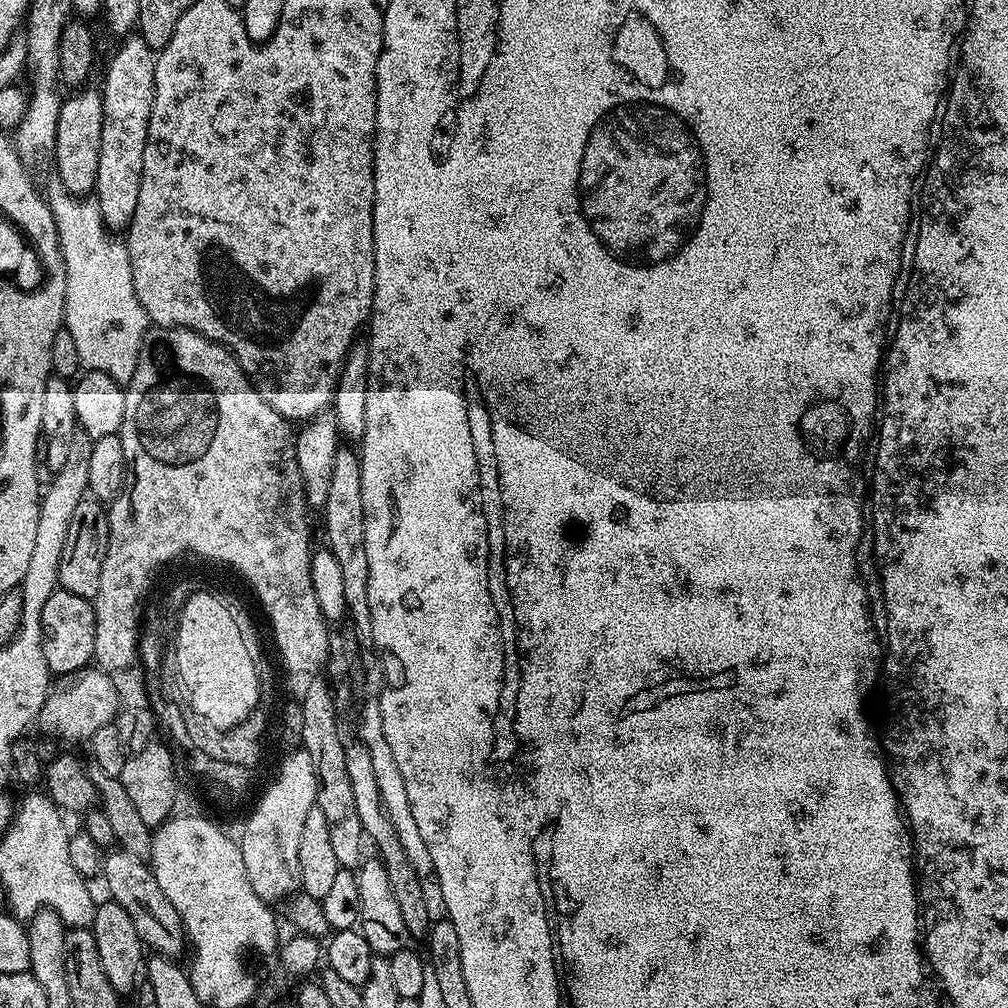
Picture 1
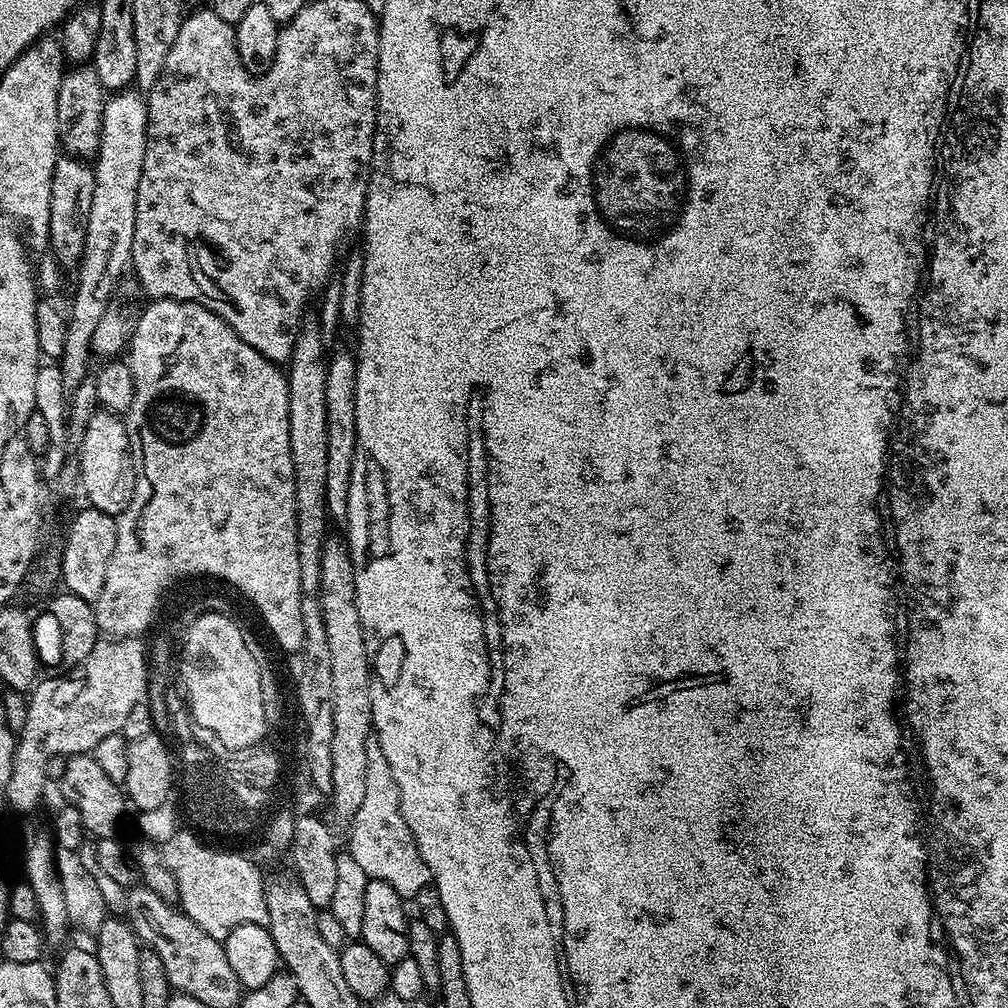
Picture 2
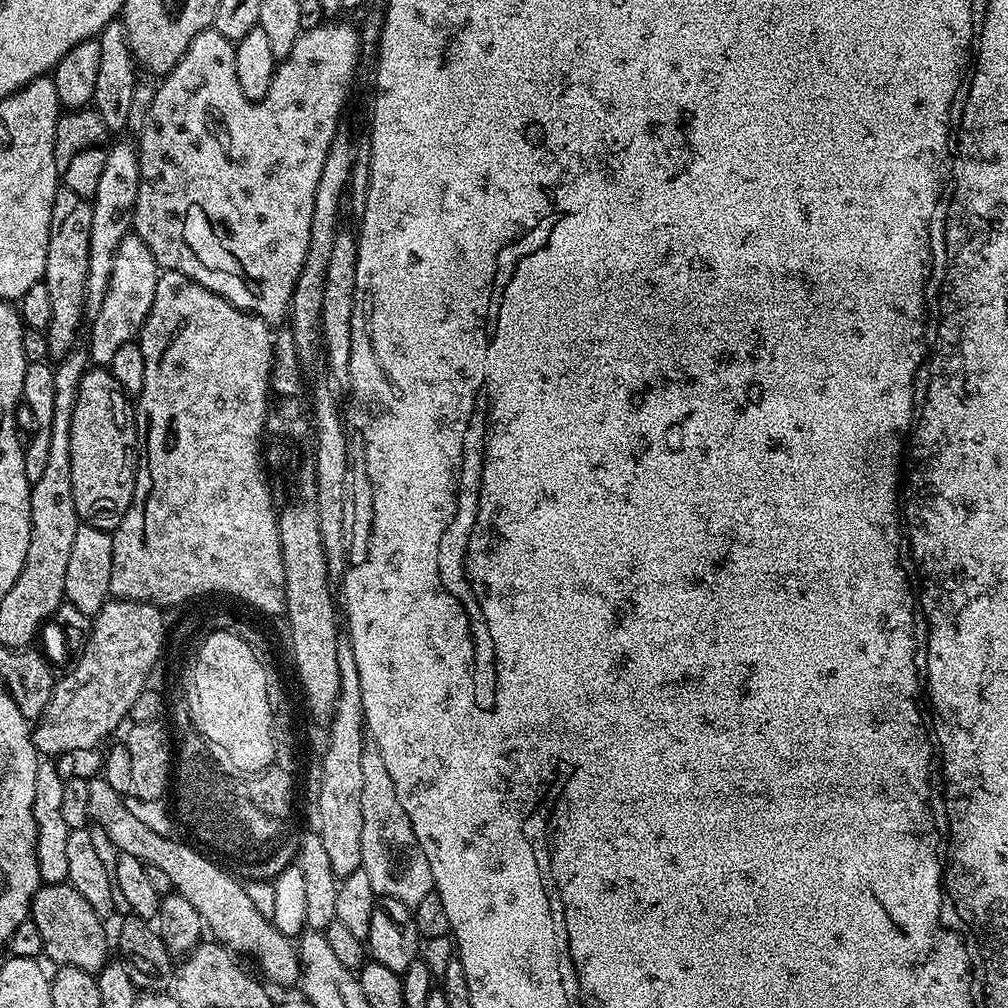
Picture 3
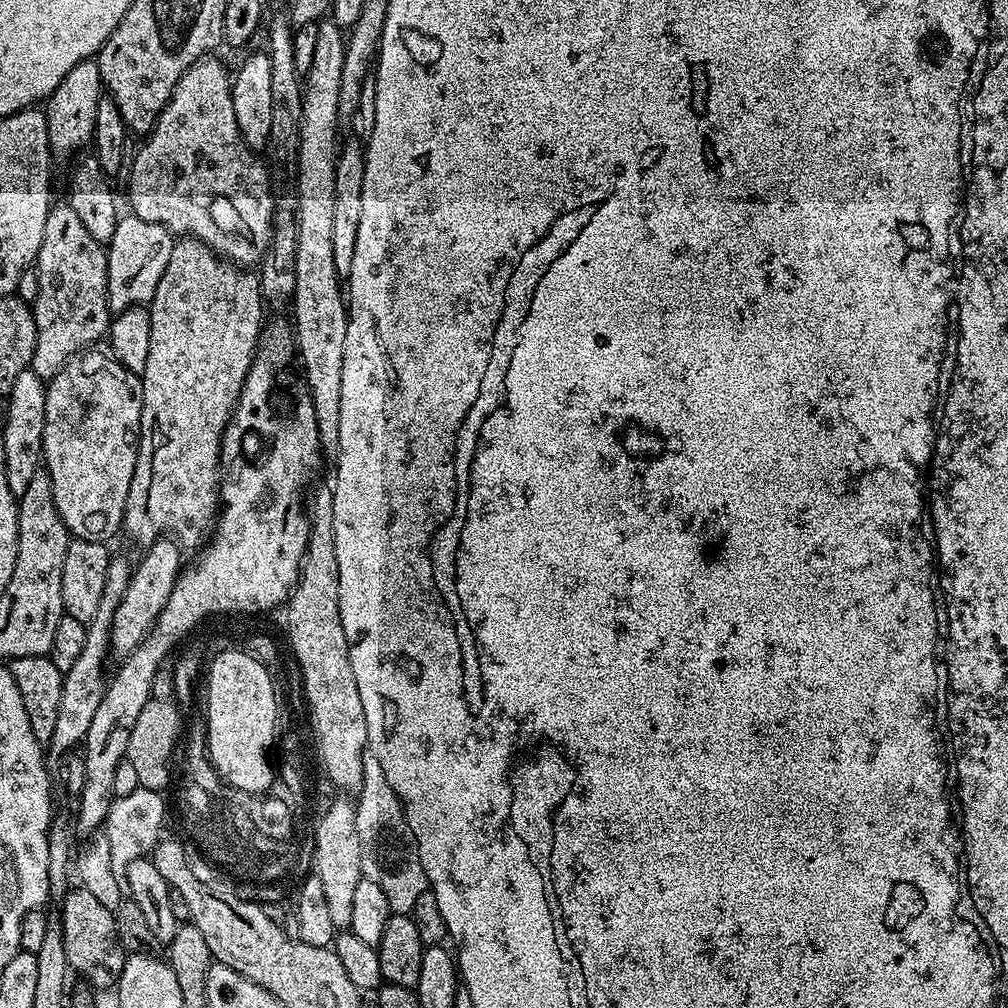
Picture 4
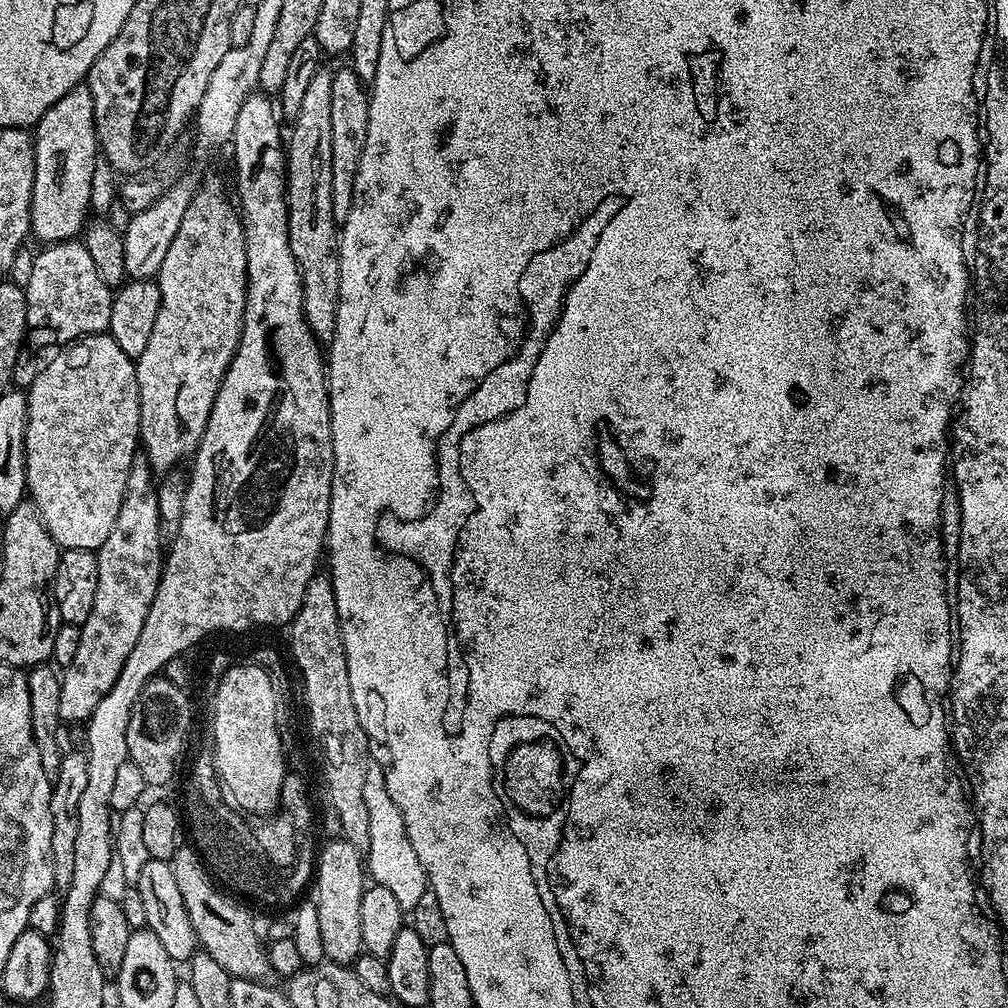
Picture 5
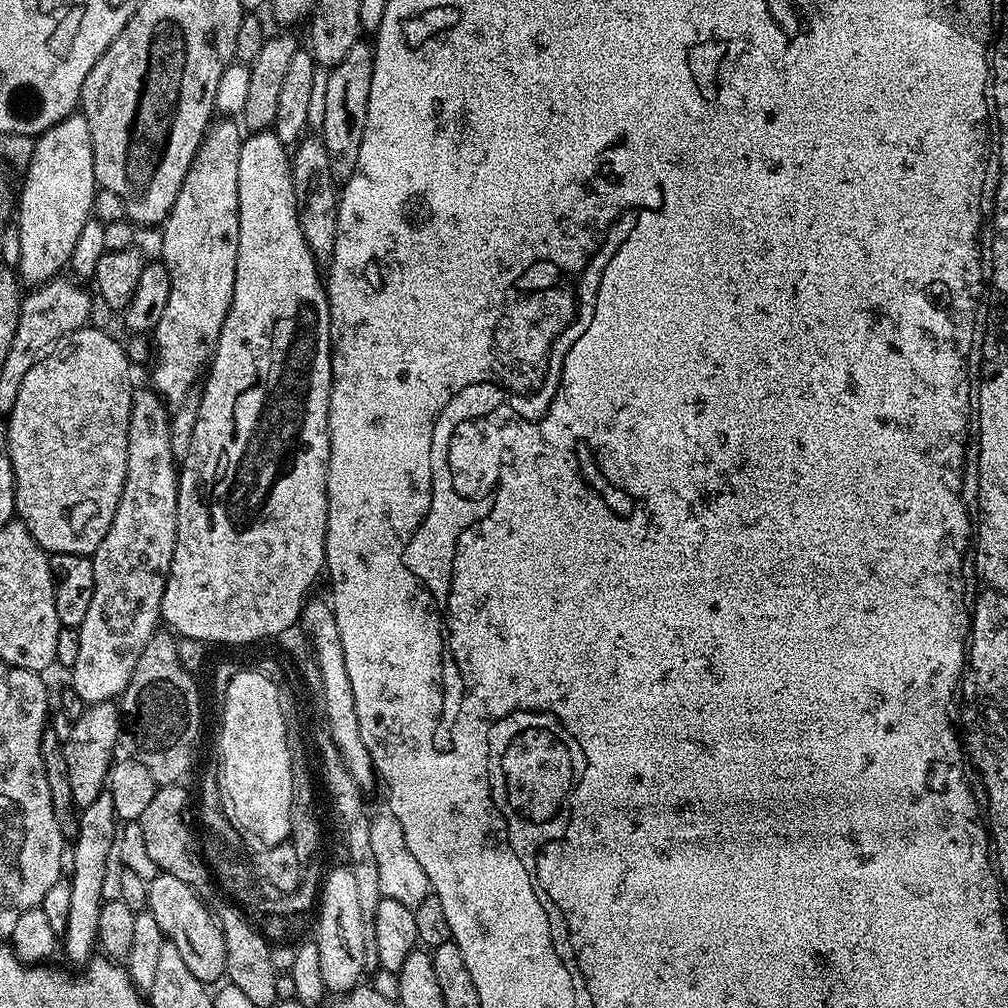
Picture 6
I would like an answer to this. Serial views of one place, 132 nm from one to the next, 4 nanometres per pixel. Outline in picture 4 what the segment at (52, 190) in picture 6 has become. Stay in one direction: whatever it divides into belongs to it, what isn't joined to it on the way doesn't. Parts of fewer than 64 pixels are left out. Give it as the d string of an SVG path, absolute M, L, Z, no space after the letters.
M96 58L78 62L78 66L74 66L74 70L70 70L70 74L62 78L62 82L58 82L58 86L46 101L46 126L50 138L50 151L57 161L68 159L71 161L73 157L83 153L91 145L94 117L104 91L100 62Z

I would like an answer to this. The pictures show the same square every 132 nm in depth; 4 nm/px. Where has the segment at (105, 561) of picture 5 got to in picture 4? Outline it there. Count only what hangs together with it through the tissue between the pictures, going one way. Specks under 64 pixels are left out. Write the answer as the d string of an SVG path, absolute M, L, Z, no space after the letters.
M109 559L106 570L106 582L100 595L98 614L87 624L86 646L82 646L82 654L70 666L70 670L63 673L64 685L62 686L62 700L58 708L58 718L55 721L55 729L51 743L47 745L46 756L49 761L68 756L83 741L84 736L90 730L90 722L94 718L94 710L98 710L98 702L102 702L106 687L106 675L104 676L104 659L110 656L110 637L112 634L112 619L114 610L126 594L126 586L132 577L133 565L124 560Z

